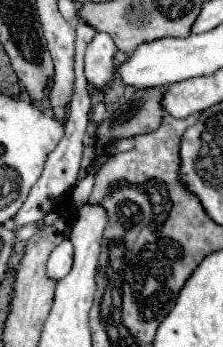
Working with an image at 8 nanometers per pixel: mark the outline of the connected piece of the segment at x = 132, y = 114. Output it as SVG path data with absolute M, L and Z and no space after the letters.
M138 90L132 100L128 100L122 108L118 108L110 118L102 120L96 128L96 144L94 144L94 160L86 168L86 172L94 172L94 164L100 154L112 150L110 142L120 138L134 138L138 134L148 134L158 130L162 122L162 106L158 106L158 98L162 98L160 90Z

